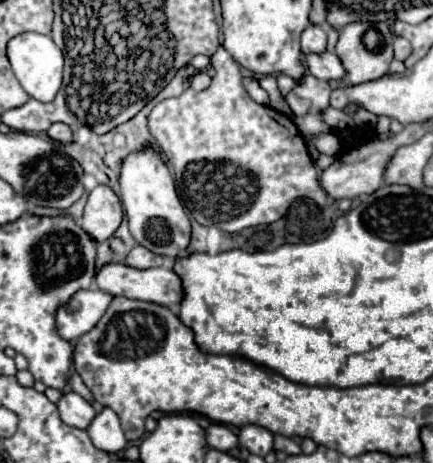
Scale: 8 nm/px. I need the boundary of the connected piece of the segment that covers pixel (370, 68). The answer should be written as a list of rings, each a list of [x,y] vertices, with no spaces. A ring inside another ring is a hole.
[[[357,22],[351,26],[345,26],[339,32],[339,42],[335,46],[337,56],[341,58],[341,64],[345,68],[345,82],[349,86],[357,86],[363,82],[371,82],[377,78],[383,78],[389,70],[389,64],[393,60],[393,34],[387,28],[387,24],[369,24],[369,22]],[[375,28],[379,32],[379,44],[377,46],[365,46],[363,38],[367,34],[367,30]]]

